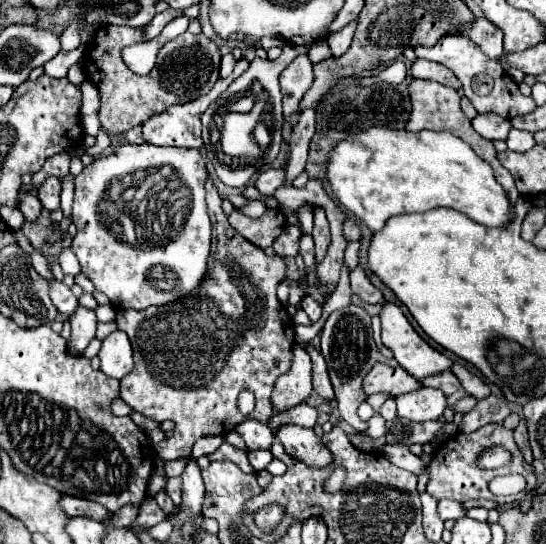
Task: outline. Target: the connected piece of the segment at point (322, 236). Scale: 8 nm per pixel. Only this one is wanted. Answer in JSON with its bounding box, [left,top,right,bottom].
[313,208,331,264]

